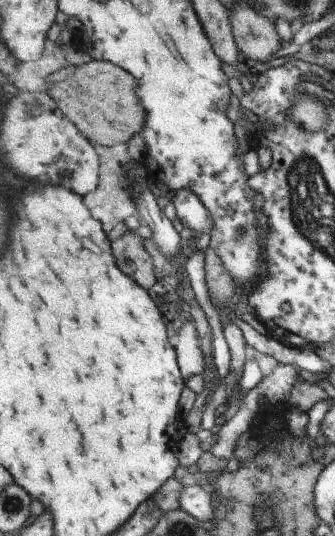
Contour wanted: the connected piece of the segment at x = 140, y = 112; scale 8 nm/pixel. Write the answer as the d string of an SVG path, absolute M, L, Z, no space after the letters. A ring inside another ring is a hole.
M95 59L87 65L71 65L49 77L47 87L52 85L57 86L57 90L63 90L59 92L63 96L57 96L63 112L93 142L107 147L123 142L127 144L135 134L141 135L143 130L148 129L149 116L139 100L139 94L135 92L135 76L113 62ZM65 106L69 106L69 110L65 110Z

